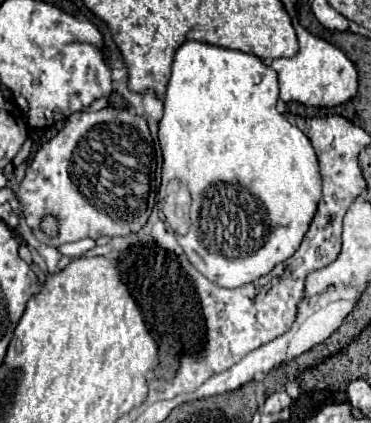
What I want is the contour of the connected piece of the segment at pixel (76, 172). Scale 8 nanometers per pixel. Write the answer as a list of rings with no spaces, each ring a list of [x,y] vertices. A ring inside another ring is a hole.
[[[106,107],[96,113],[78,111],[70,115],[62,131],[36,153],[20,183],[18,197],[28,227],[40,243],[50,247],[60,247],[84,237],[124,237],[142,229],[154,209],[154,171],[154,143],[144,117],[130,115],[126,109],[116,107]],[[48,213],[60,219],[60,235],[54,239],[40,231],[40,217]]]

